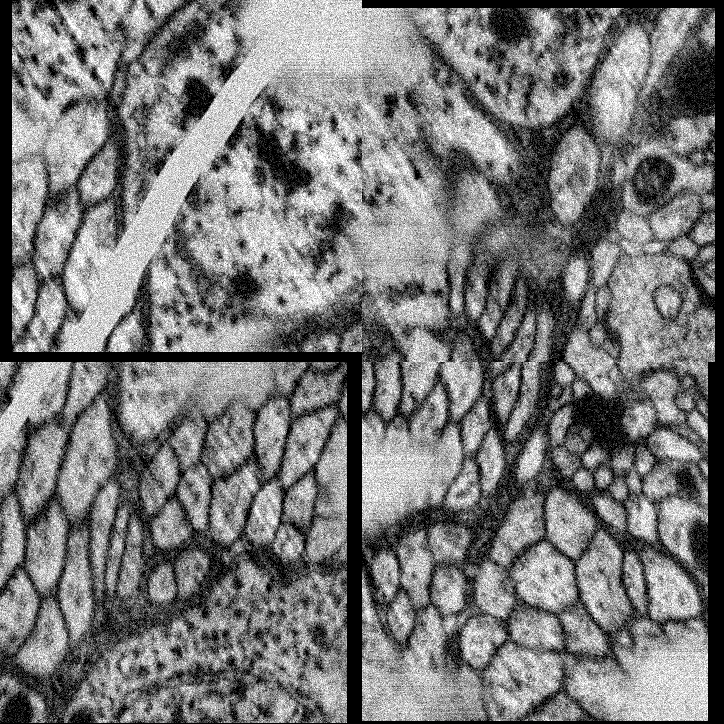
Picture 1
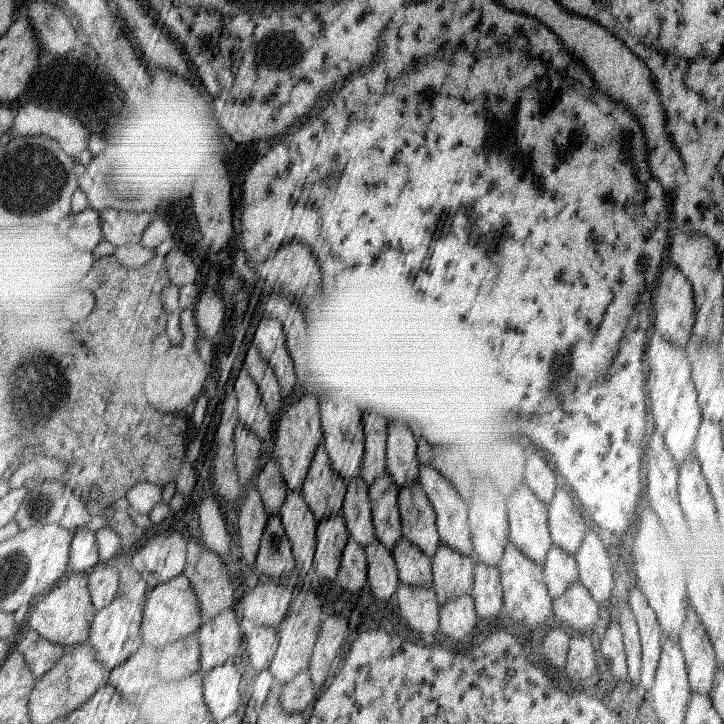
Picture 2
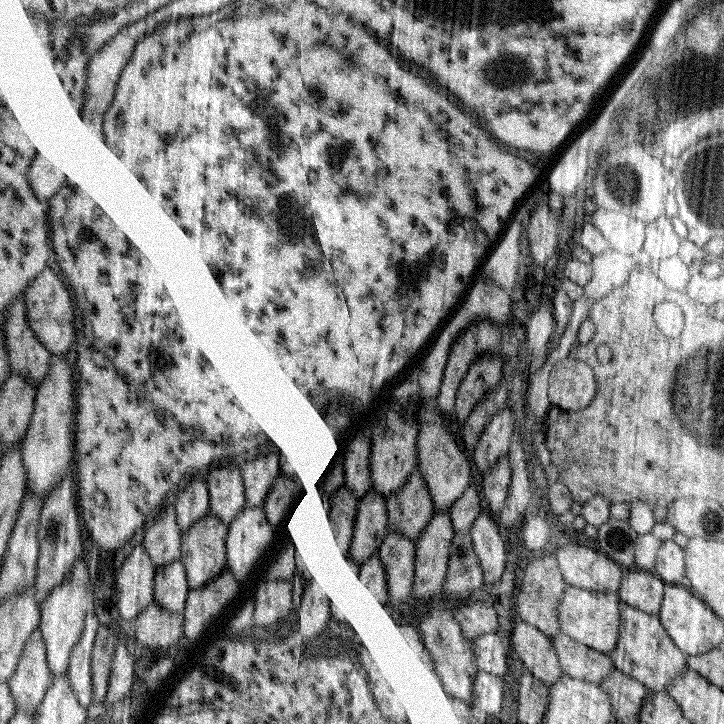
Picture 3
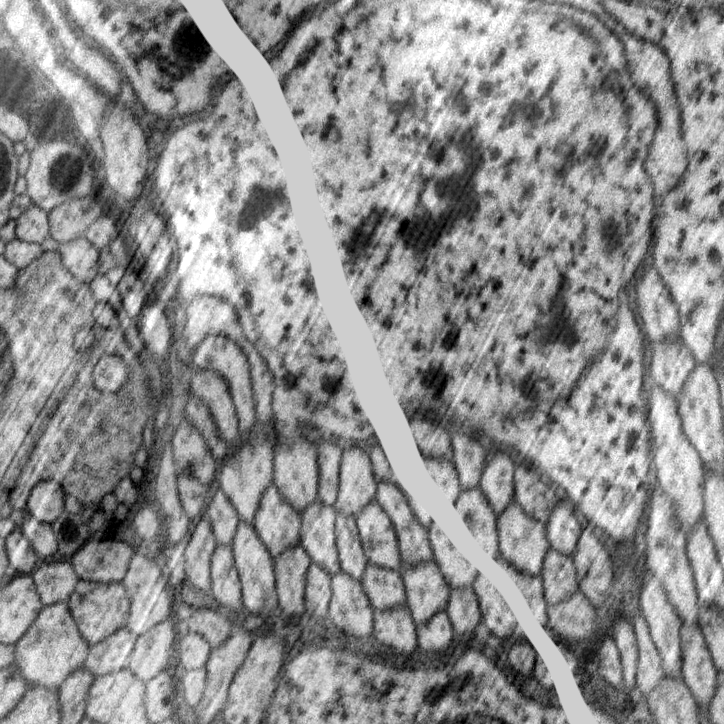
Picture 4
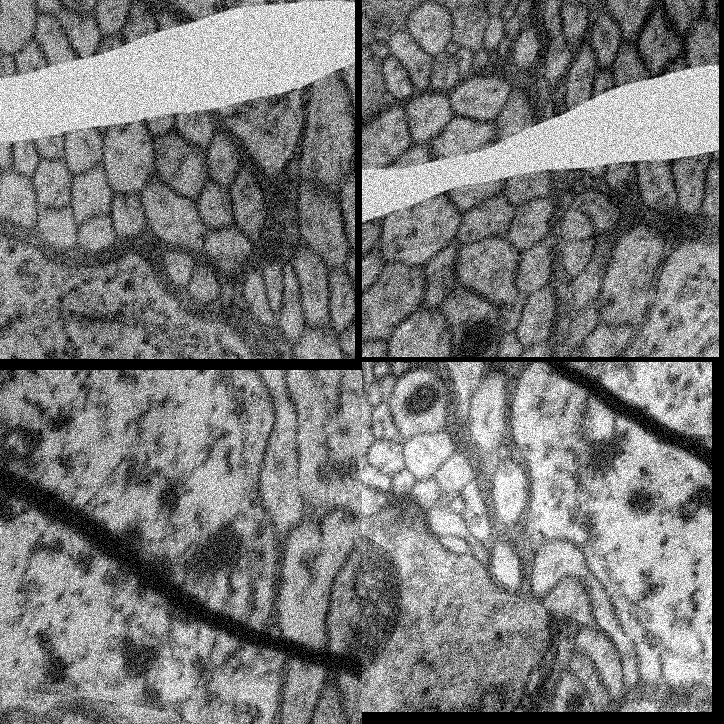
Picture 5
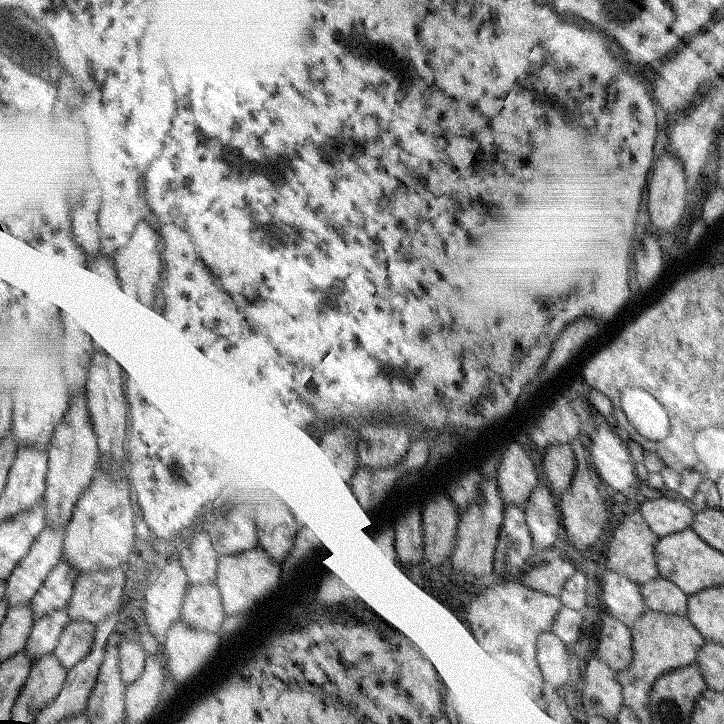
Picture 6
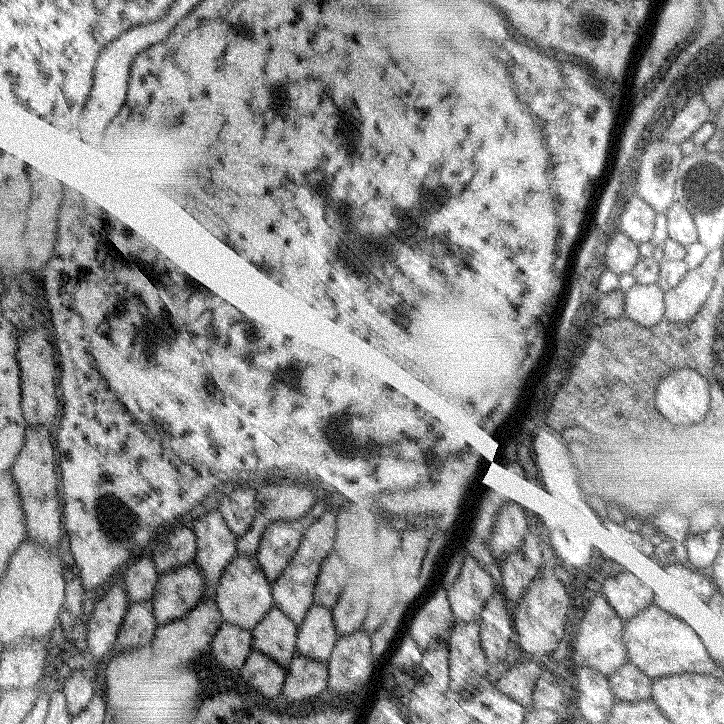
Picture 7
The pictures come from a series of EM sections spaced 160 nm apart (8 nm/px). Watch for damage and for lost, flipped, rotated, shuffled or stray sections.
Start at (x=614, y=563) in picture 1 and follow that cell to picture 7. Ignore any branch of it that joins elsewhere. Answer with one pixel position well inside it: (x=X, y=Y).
(x=699, y=706)

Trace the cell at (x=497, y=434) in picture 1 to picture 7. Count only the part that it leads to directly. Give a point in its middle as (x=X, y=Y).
(x=495, y=620)

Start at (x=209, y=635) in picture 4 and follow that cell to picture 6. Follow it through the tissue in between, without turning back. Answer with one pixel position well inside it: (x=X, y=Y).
(x=547, y=578)

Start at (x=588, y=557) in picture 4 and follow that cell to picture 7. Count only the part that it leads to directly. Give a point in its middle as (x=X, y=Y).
(x=103, y=626)

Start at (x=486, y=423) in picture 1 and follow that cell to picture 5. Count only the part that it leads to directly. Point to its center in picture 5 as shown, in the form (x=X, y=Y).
(x=606, y=35)

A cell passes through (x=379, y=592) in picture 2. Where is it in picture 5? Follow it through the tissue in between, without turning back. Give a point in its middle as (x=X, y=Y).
(x=16, y=204)

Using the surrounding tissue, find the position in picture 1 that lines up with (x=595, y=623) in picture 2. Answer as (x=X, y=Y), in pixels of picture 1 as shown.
(x=143, y=558)

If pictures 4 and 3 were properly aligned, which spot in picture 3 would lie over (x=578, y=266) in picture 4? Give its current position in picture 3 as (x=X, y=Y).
(x=119, y=290)

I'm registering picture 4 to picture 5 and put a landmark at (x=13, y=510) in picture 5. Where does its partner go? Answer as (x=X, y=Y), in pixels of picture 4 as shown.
(x=381, y=249)

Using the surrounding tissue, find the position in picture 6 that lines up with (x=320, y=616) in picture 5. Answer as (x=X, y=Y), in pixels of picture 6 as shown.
(x=105, y=201)

